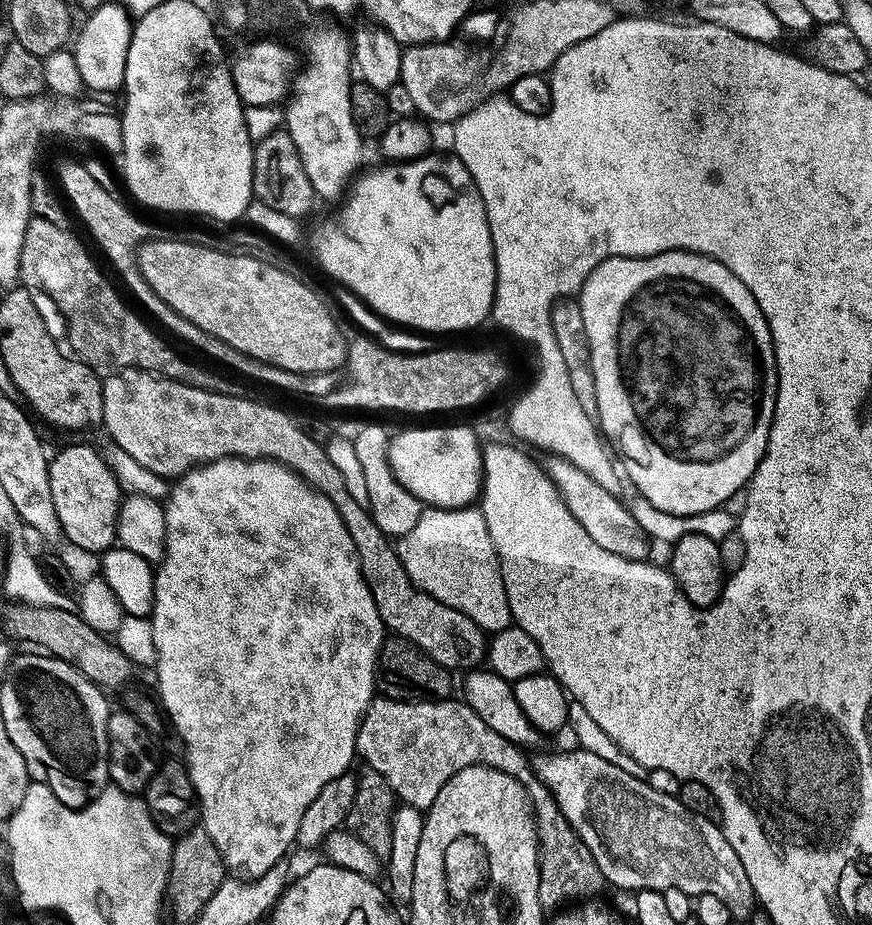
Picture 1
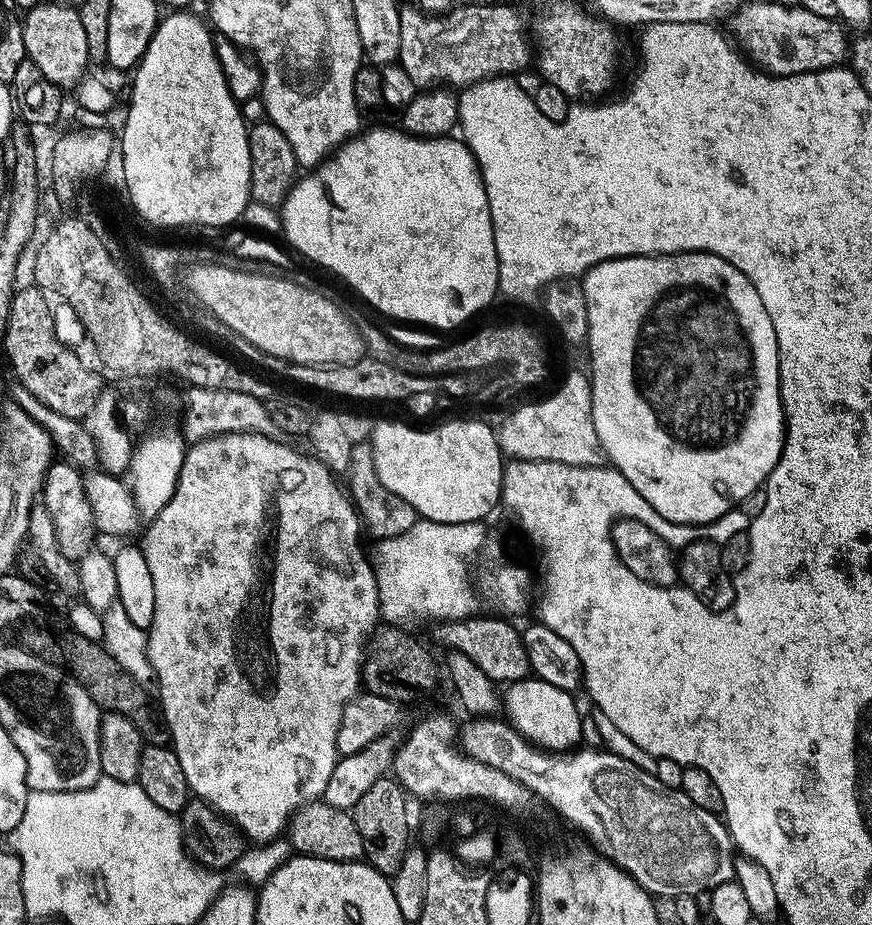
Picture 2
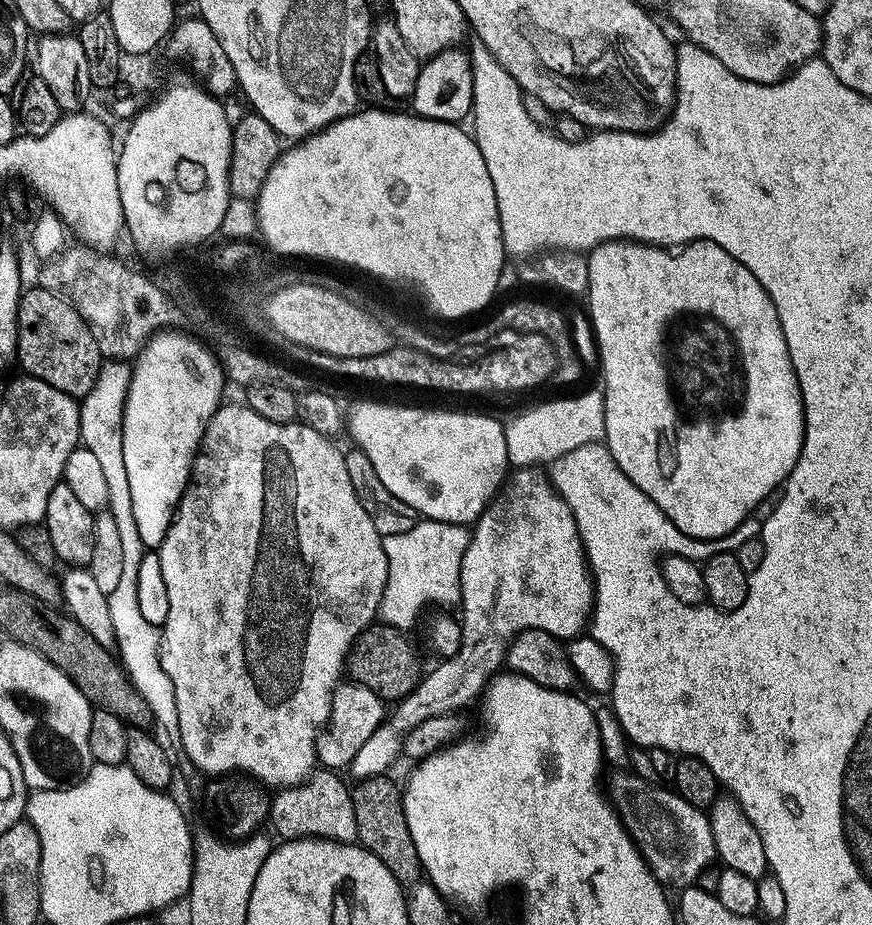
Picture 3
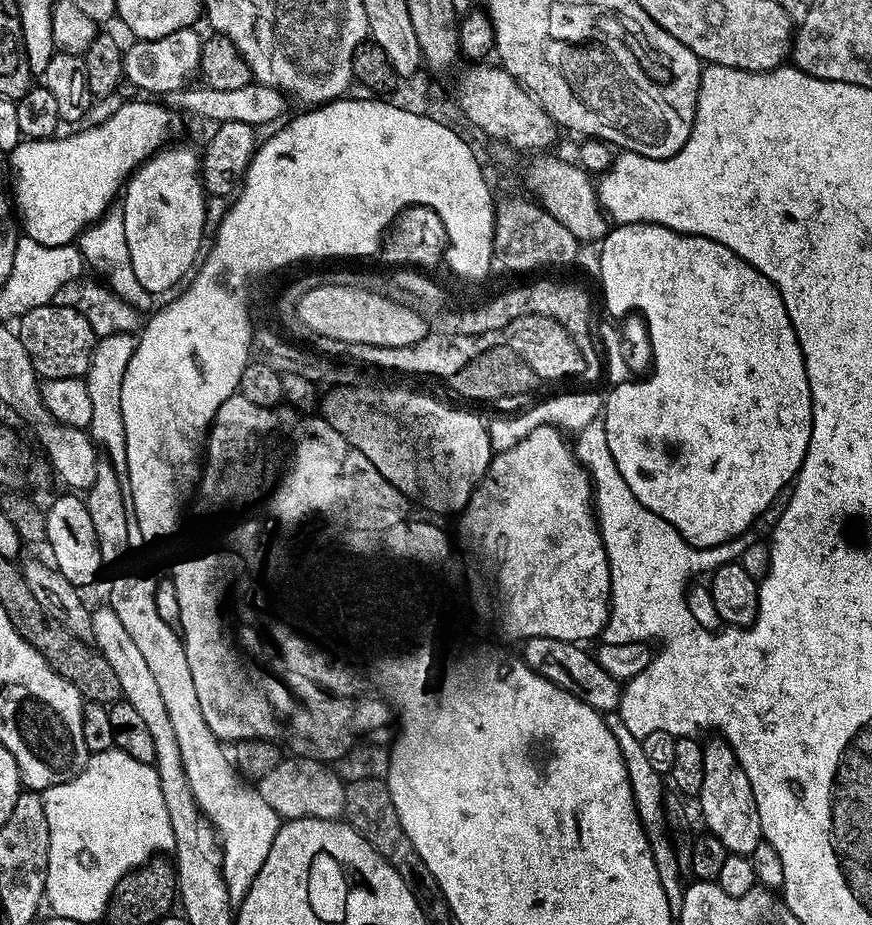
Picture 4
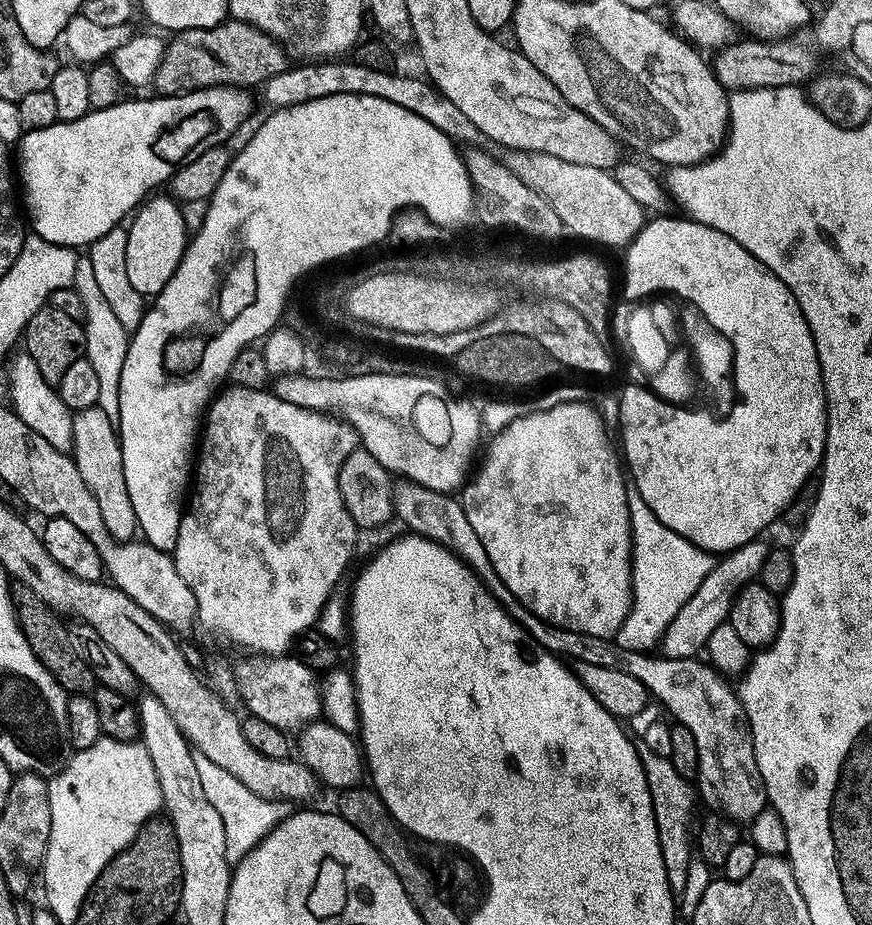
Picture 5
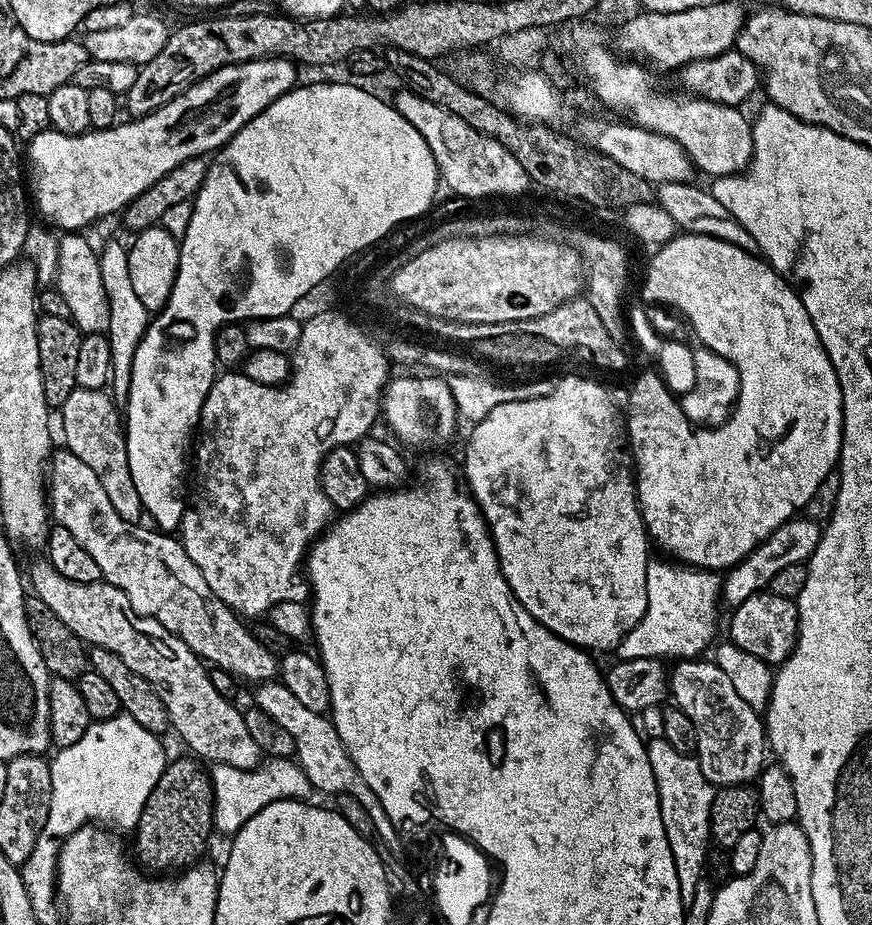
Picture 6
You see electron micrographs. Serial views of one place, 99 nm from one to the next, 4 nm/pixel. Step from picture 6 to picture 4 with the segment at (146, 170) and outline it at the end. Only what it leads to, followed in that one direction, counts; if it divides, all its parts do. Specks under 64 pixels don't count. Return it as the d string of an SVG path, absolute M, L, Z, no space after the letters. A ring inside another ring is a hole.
M140 98L144 100L132 100L129 104L124 104L120 108L116 109L114 114L110 115L106 120L102 121L96 126L92 126L86 130L76 132L70 136L58 136L44 140L25 140L20 141L19 144L10 152L10 162L16 172L16 192L14 188L14 204L19 221L22 225L22 230L32 241L41 242L42 245L46 246L58 246L73 243L90 224L96 223L97 220L102 217L111 204L115 201L114 196L119 195L121 188L123 187L124 181L140 167L144 161L150 159L150 157L156 155L157 152L161 151L169 143L168 140L176 131L180 128L181 117L177 115L175 111L169 108L165 108L160 102L151 104L151 99Z

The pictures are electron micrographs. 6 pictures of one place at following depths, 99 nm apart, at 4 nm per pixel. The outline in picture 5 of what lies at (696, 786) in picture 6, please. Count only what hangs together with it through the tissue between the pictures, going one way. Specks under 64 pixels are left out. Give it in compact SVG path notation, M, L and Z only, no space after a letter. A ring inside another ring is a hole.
M641 743L638 751L646 782L650 786L650 798L654 806L654 822L658 826L658 842L662 846L662 862L666 862L666 878L670 878L670 890L679 898L685 893L686 874L689 873L690 858L694 851L694 822L692 815L698 805L698 792L693 781L687 780L674 768L671 756L654 754Z

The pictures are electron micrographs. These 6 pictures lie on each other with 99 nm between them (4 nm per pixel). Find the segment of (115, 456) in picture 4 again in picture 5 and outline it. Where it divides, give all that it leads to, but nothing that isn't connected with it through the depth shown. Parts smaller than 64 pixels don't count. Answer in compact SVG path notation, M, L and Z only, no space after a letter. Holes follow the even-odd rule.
M87 256L77 259L75 266L75 278L73 288L82 299L84 314L84 356L93 367L97 379L99 379L99 395L97 407L101 408L107 417L117 421L120 417L121 404L121 376L123 363L126 360L126 350L130 334L122 326L122 322L115 317L114 310L103 297L98 282L95 281L94 266L91 265Z

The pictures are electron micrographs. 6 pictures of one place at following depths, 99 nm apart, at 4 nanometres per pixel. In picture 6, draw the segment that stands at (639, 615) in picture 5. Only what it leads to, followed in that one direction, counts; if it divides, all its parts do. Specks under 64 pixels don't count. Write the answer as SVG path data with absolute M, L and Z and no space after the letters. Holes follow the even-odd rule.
M653 559L648 563L646 612L616 649L619 660L661 659L668 656L674 660L695 659L709 643L710 646L715 641L718 606L723 593L721 575L711 569L664 560Z

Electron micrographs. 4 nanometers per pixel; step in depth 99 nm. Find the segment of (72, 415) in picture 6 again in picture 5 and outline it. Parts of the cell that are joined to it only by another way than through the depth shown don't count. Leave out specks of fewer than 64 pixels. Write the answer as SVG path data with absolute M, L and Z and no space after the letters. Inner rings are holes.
M97 406L77 411L72 418L74 438L71 457L86 486L98 502L99 513L106 530L118 541L135 541L138 536L134 506L130 503L130 490L126 490L126 474L122 466L120 433L117 425Z

